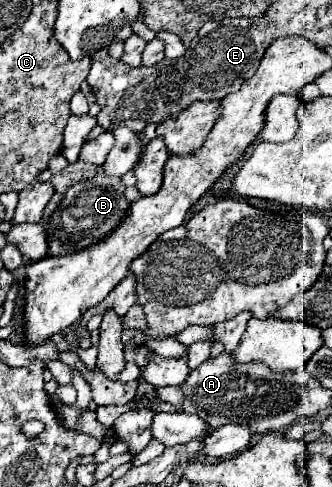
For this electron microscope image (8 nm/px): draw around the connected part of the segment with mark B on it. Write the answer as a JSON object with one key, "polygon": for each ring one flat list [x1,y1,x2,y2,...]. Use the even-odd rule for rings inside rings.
{"polygon":[[98,169,96,177,90,181,80,181,72,189,66,191,64,201,56,207,56,211,48,219,46,235,48,235,48,253,46,257,58,257,88,249,108,237,128,215,130,201,124,197,126,185,120,177,108,177,104,169]]}

